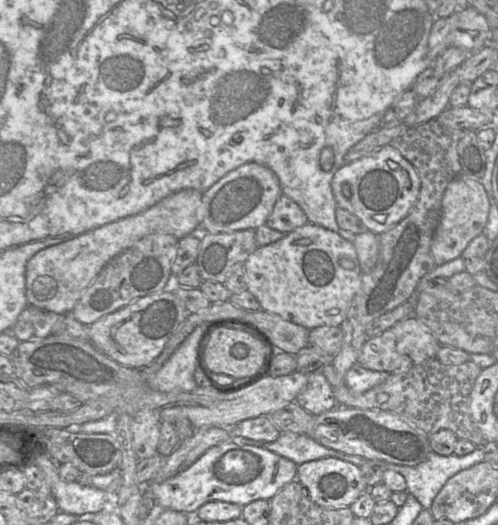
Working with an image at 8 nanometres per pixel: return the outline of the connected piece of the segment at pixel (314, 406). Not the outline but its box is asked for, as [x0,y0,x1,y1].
[295,371,338,416]

